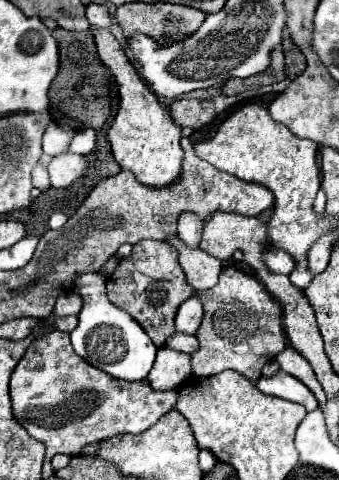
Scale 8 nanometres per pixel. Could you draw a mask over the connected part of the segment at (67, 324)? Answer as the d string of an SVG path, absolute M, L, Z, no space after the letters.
M62 316L54 320L54 330L62 330L62 332L72 332L78 326L78 318L76 316Z

